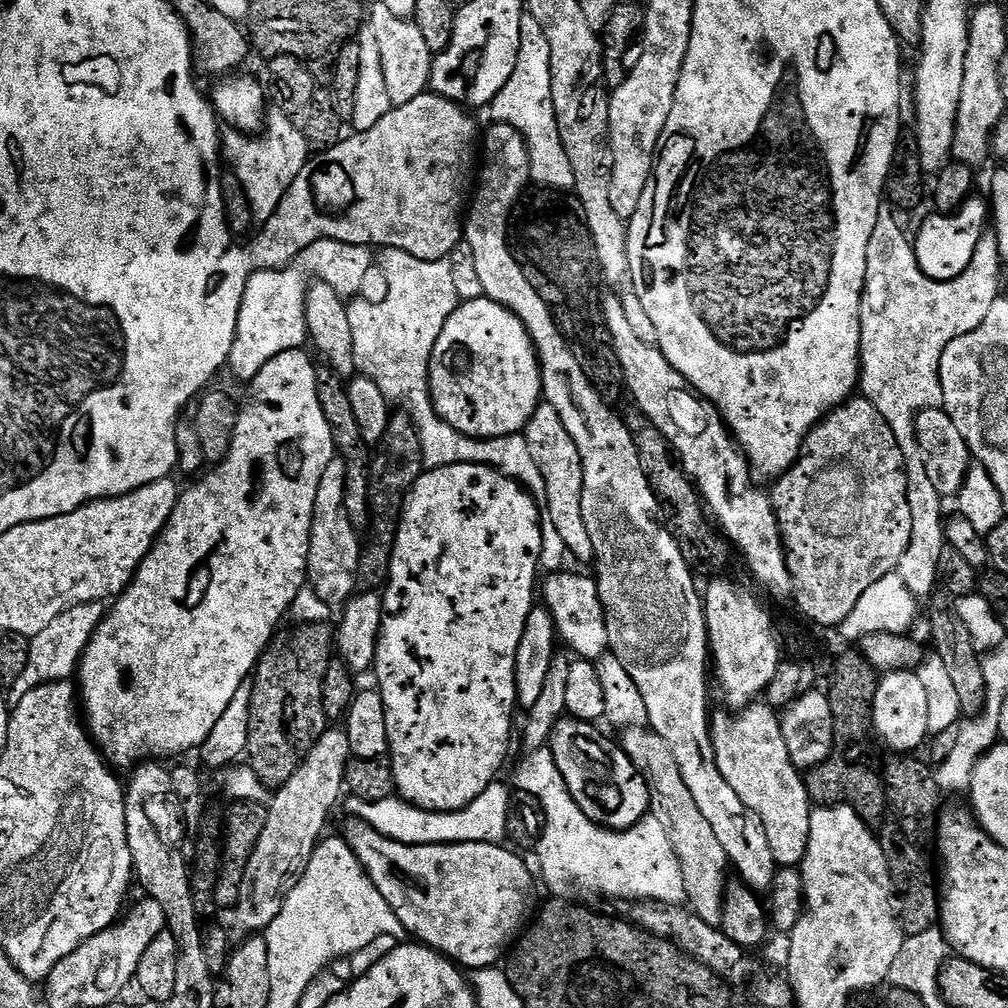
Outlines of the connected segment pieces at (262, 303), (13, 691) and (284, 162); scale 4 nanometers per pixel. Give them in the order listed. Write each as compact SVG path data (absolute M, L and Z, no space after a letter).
M299 267L275 268L274 270L256 270L248 277L246 294L240 307L240 317L238 318L238 330L236 331L236 341L228 355L227 367L232 368L232 372L238 379L250 382L278 354L283 352L295 352L305 347L304 343L309 343L310 331L308 328L308 289L309 281L304 281L304 276L299 272Z
M96 601L90 604L83 604L78 607L71 607L54 618L53 622L46 626L36 636L31 637L30 658L27 666L20 672L19 678L13 683L6 694L6 699L11 707L15 707L25 698L30 690L34 690L49 682L65 681L69 679L79 667L79 659L84 654L90 638L96 633L106 612L103 603Z
M273 107L266 116L262 135L253 136L238 130L227 131L222 138L225 159L232 160L238 178L245 188L246 200L252 203L252 212L257 223L264 223L273 216L275 205L293 185L310 159L308 140L286 110Z

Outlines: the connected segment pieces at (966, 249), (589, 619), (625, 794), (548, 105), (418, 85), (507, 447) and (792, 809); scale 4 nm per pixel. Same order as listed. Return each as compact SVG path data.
M969 198L954 213L933 212L923 224L918 236L914 238L913 248L919 268L932 280L952 281L960 277L975 256L975 251L985 243L984 215L990 208L977 198Z
M556 572L542 584L542 600L550 609L557 633L573 648L579 659L599 661L599 656L609 655L608 614L600 599L599 583L580 572Z
M560 719L550 739L553 756L573 798L594 823L610 829L633 828L649 815L653 794L645 773L636 768L621 745L596 728L595 723L586 720Z
M526 12L522 18L522 34L514 74L492 101L490 111L493 112L495 121L511 125L526 139L530 178L532 176L541 187L552 190L570 190L575 187L578 170L573 166L566 150L567 143L553 100L550 42L544 26L532 13Z
M382 2L370 8L370 31L378 38L378 48L382 50L382 72L386 74L386 90L390 90L393 105L414 102L424 92L429 91L432 82L432 61L434 54L422 38L415 19L395 16Z
M385 248L379 253L378 256L378 268L384 272L387 282L387 294L386 300L381 304L374 304L368 307L365 307L365 312L358 312L358 310L352 312L352 317L350 318L350 324L354 330L354 354L356 355L356 364L361 373L364 373L367 377L370 377L378 386L381 387L381 390L388 397L389 401L395 402L396 400L402 406L403 411L410 416L416 425L419 436L422 441L423 451L426 453L427 460L426 464L429 469L433 468L445 468L451 464L486 464L489 468L499 468L505 476L511 476L512 479L520 481L521 484L527 486L532 490L540 490L544 487L544 475L540 472L540 467L538 466L534 454L530 452L530 446L528 445L528 440L523 434L517 434L515 436L499 436L493 440L478 440L475 436L464 436L461 432L454 429L444 421L443 418L436 412L436 407L432 405L432 390L428 387L428 369L432 367L432 355L434 354L434 346L438 342L438 338L442 334L442 330L446 326L446 322L450 318L450 314L454 314L454 310L460 307L462 301L458 294L457 285L454 283L454 268L447 259L443 260L423 260L422 258L414 258L414 254L406 254L402 251L401 248Z
M753 702L735 714L725 711L710 720L717 766L734 794L758 814L777 865L800 866L808 853L814 804L801 769L793 766L790 750L786 750L781 717L767 702Z

